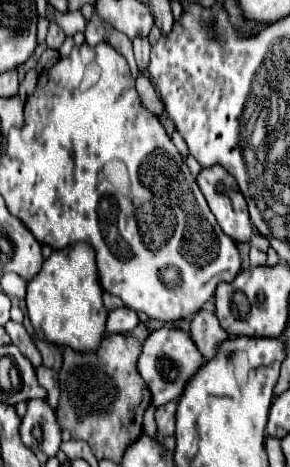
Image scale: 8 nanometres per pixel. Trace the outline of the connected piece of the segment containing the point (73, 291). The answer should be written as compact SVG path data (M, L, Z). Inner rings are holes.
M72 244L44 262L42 272L28 282L26 292L28 316L36 334L52 344L70 346L76 352L96 350L104 336L104 324L108 310L102 304L102 286L98 280L98 268L94 260L94 248L90 244Z

